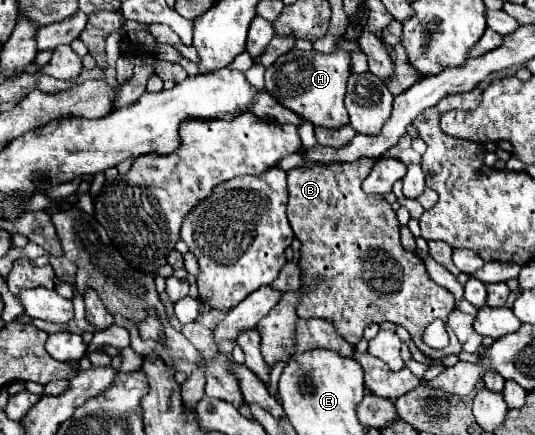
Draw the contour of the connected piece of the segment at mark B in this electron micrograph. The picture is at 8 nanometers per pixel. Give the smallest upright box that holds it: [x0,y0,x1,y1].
[287,158,462,360]

